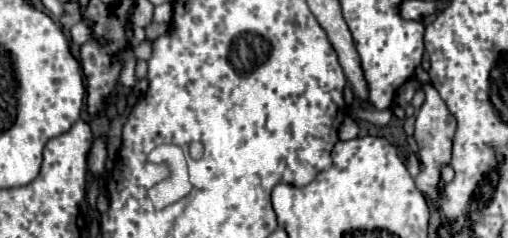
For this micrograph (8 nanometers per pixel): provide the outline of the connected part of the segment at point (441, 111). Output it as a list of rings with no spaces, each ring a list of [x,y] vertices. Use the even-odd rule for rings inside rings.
[[[411,79],[411,85],[425,93],[425,103],[421,105],[421,109],[417,113],[417,121],[415,121],[415,141],[419,145],[419,159],[421,159],[421,165],[423,165],[415,183],[417,183],[417,189],[425,191],[439,209],[439,199],[437,199],[439,189],[437,189],[437,185],[441,183],[441,165],[451,161],[451,143],[453,143],[457,123],[455,123],[455,117],[449,113],[447,105],[443,103],[443,99],[437,95],[437,89],[433,85],[429,85],[429,83],[419,85],[417,79]]]

